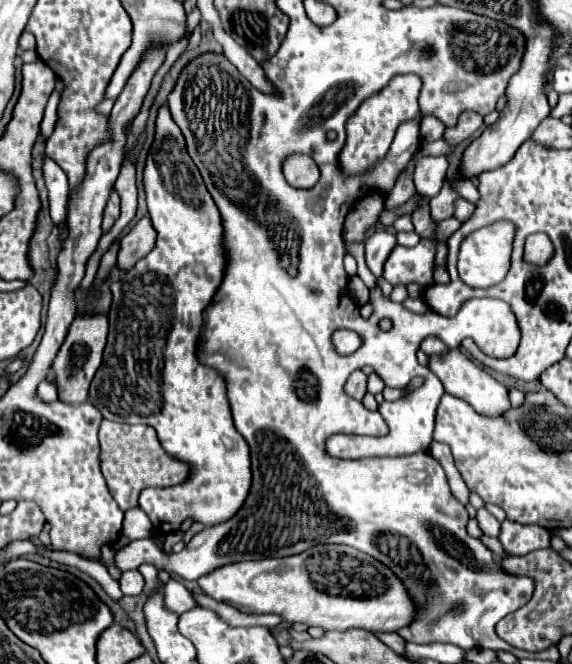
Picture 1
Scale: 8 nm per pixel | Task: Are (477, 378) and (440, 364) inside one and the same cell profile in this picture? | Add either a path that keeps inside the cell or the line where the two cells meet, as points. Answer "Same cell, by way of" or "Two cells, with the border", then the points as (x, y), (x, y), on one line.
Same cell, by way of (472, 373)

